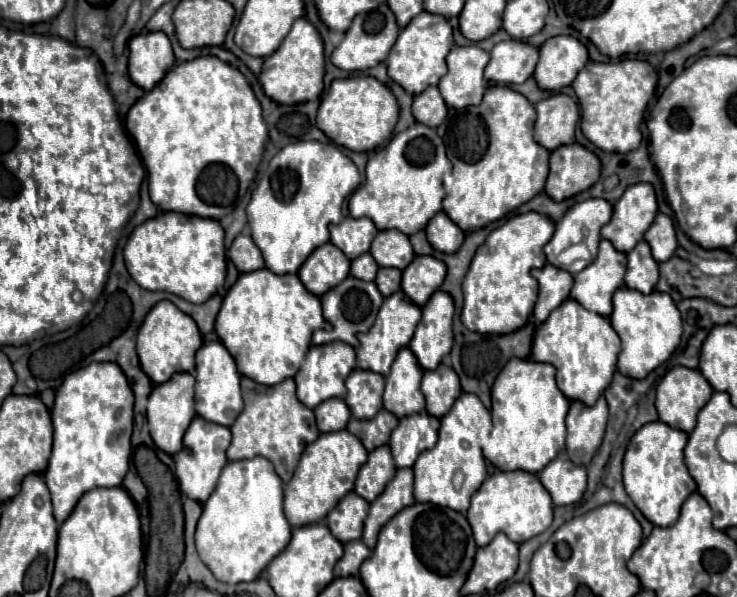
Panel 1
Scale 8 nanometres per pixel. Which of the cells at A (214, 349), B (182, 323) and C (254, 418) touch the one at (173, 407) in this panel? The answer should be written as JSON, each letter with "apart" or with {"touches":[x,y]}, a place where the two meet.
{"A":{"touches":[193,394]},"B":{"touches":[176,374]},"C":"apart"}

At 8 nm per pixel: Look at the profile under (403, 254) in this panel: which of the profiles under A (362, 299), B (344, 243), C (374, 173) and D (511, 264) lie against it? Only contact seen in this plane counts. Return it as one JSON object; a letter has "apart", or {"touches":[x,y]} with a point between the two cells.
{"A":"apart","B":{"touches":[372,241]},"C":{"touches":[395,229]},"D":"apart"}

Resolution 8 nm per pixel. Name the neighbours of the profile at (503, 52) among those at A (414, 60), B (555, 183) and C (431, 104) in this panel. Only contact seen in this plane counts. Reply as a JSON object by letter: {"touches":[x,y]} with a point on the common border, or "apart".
{"A":"apart","B":"apart","C":"apart"}

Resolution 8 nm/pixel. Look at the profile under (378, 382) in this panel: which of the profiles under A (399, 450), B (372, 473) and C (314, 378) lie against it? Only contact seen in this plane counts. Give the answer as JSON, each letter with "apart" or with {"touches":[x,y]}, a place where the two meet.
{"A":"apart","B":"apart","C":{"touches":[344,382]}}

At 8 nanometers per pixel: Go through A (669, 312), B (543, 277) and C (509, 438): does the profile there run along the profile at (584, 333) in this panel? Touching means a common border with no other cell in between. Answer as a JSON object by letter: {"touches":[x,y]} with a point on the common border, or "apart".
{"A":{"touches":[617,338]},"B":{"touches":[552,310]},"C":{"touches":[555,376]}}

